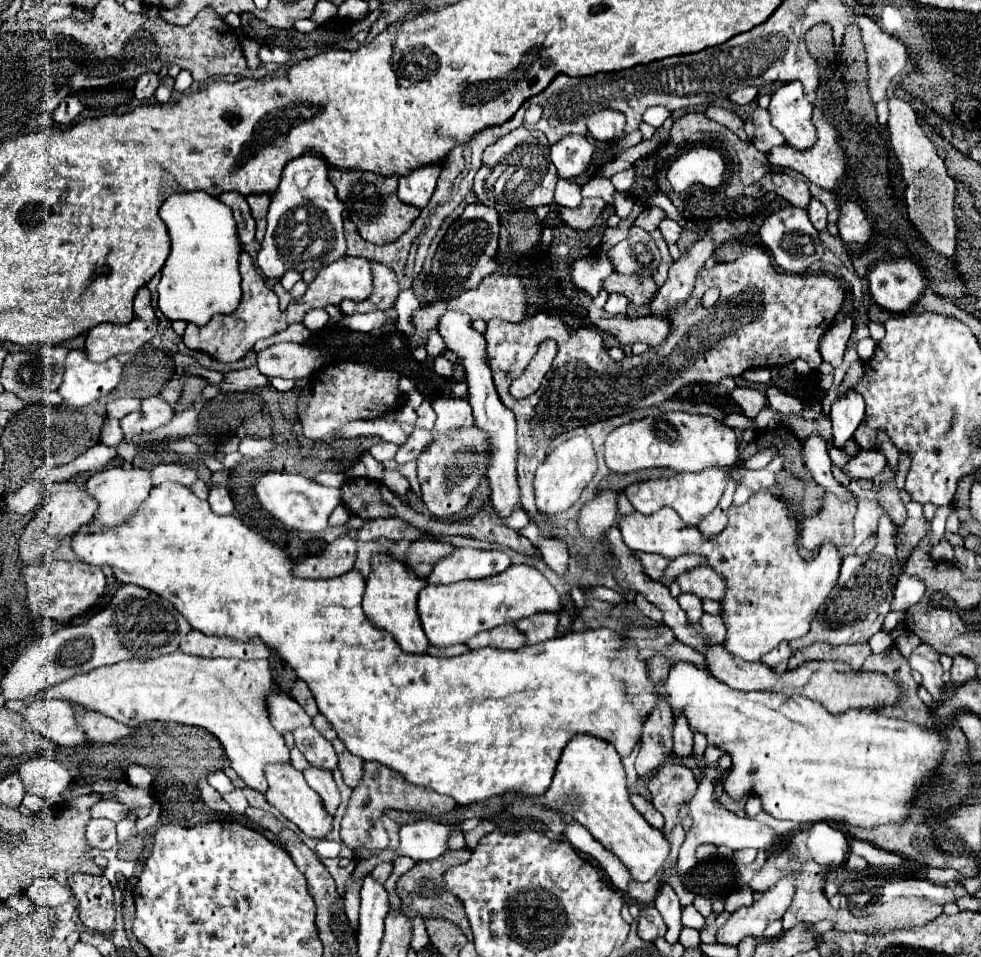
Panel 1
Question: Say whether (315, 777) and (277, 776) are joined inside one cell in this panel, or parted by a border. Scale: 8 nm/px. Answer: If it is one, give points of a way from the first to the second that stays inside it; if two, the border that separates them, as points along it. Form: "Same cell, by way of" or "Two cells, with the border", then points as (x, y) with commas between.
Two cells, with the border (303, 771), (308, 786), (320, 795), (325, 809), (333, 816)

